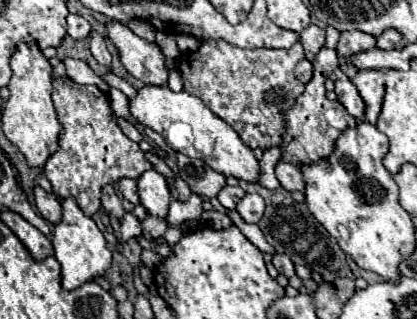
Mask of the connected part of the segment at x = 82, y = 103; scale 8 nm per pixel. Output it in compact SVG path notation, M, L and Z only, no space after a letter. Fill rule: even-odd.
M67 76L55 78L53 86L53 104L63 126L63 142L57 142L59 150L48 158L44 175L59 198L73 196L79 208L93 216L101 208L101 188L107 182L113 184L121 178L137 180L151 164L143 158L141 148L111 122L109 98L97 86L81 86Z

